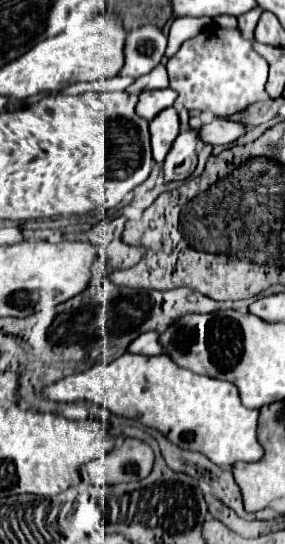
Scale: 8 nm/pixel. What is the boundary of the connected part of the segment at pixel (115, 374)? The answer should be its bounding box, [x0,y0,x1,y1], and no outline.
[43,352,263,466]

